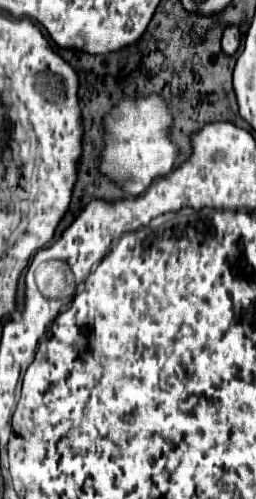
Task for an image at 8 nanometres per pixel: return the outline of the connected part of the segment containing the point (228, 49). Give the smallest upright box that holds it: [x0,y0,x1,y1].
[222,26,240,56]

